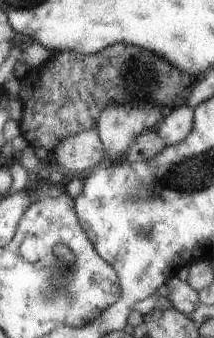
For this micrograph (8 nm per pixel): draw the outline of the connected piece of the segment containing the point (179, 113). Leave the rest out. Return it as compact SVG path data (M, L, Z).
M188 105L172 107L154 125L154 133L164 141L165 145L171 145L182 141L190 134L193 123L193 108Z

